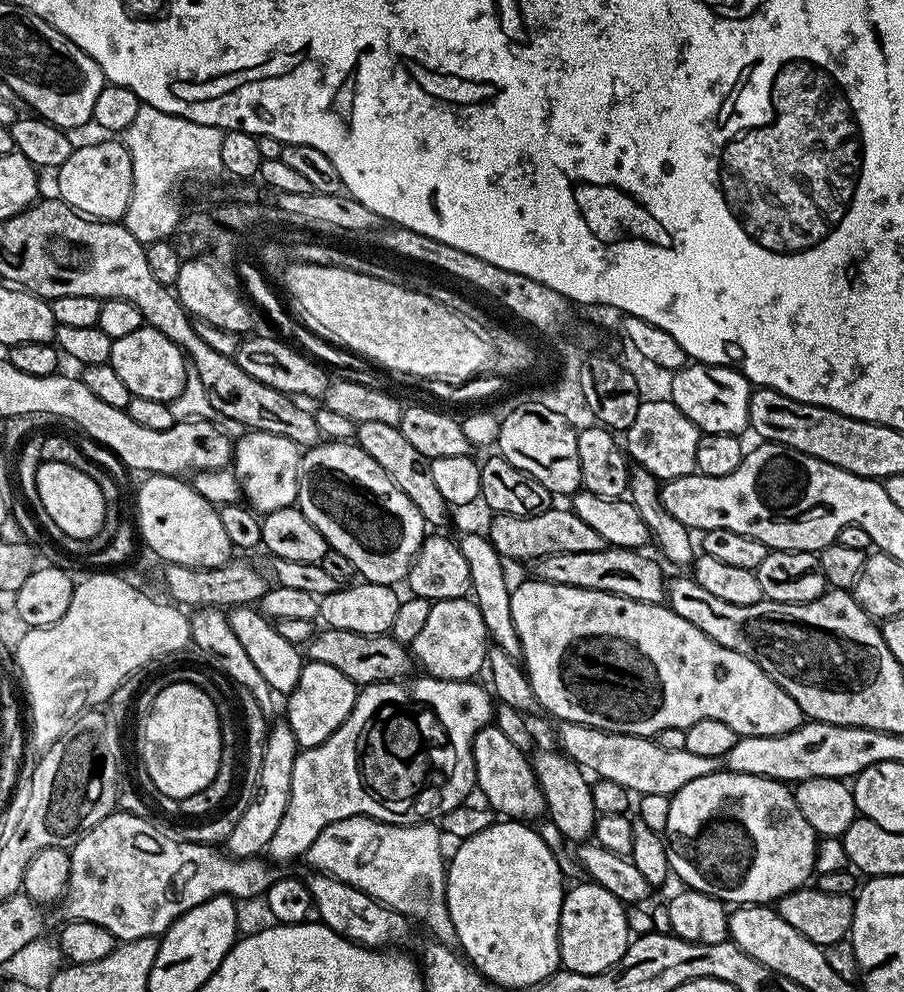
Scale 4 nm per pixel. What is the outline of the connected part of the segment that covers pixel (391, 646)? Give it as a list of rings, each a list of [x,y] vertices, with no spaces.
[[[325,627],[323,631],[317,631],[308,641],[307,659],[326,662],[326,666],[334,666],[334,670],[342,670],[342,674],[346,674],[346,678],[350,678],[357,686],[395,681],[408,668],[409,649],[397,642],[390,634],[367,636],[354,634],[354,630],[338,630],[329,627]]]

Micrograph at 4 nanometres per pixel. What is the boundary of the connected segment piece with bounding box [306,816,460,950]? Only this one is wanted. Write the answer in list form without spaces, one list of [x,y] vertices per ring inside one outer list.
[[[351,816],[350,818],[342,818],[330,826],[326,826],[326,830],[322,830],[318,834],[318,838],[314,838],[314,842],[306,854],[306,860],[309,860],[309,862],[316,867],[313,869],[315,869],[317,873],[338,878],[342,882],[346,882],[350,886],[354,886],[358,890],[362,890],[366,894],[370,894],[370,898],[374,898],[380,904],[385,904],[387,908],[392,908],[395,910],[395,912],[401,912],[403,916],[407,916],[413,921],[421,920],[422,923],[428,924],[428,932],[430,935],[432,935],[429,937],[431,937],[435,943],[456,950],[460,948],[458,930],[454,930],[454,922],[448,916],[448,903],[444,897],[444,881],[446,879],[446,852],[444,856],[444,848],[442,845],[440,845],[440,832],[435,828],[434,825],[435,823],[432,822],[421,822],[418,824],[387,824],[381,820],[372,820],[368,816]]]

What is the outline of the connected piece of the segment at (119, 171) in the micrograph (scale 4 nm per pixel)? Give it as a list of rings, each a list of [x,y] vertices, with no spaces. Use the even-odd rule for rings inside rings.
[[[100,138],[104,140],[96,140],[93,144],[84,144],[73,147],[70,158],[66,158],[66,162],[62,162],[62,166],[55,173],[56,188],[59,199],[65,204],[82,212],[86,216],[92,217],[93,220],[111,220],[113,222],[123,221],[128,203],[130,202],[130,194],[132,193],[132,159],[128,153],[128,147],[116,138]]]

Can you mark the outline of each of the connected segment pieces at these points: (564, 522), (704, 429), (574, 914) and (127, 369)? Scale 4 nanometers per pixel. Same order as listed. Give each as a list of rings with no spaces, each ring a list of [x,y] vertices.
[[[553,506],[542,514],[533,516],[502,516],[499,514],[491,517],[486,535],[488,541],[494,546],[496,553],[505,561],[529,560],[535,562],[546,558],[550,554],[586,554],[590,550],[602,550],[606,547],[602,534],[598,534],[578,518],[571,507]]]
[[[689,363],[677,372],[671,373],[672,393],[670,399],[701,433],[730,434],[743,433],[748,428],[748,411],[754,388],[742,373],[727,364]]]
[[[583,882],[577,888],[569,887],[564,894],[560,911],[560,963],[578,974],[598,974],[628,948],[628,916],[625,905],[621,904],[610,890],[591,882]]]
[[[142,327],[134,330],[134,334],[126,334],[126,338],[112,341],[112,359],[110,361],[118,378],[126,382],[126,390],[138,398],[154,398],[171,402],[182,394],[184,383],[190,371],[186,356],[178,345],[170,342],[166,334],[158,334],[158,330]]]

